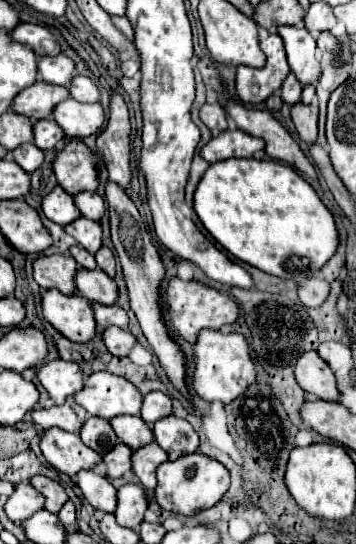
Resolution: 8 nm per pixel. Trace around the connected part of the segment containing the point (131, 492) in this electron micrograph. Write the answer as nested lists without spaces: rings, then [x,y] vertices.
[[[126,484],[118,488],[118,506],[116,506],[114,516],[120,526],[138,528],[146,508],[148,508],[148,500],[142,486]]]

